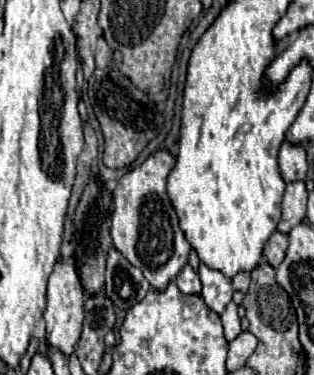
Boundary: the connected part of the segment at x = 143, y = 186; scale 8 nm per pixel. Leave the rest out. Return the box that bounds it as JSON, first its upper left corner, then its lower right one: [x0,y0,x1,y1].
[110,149,190,287]

